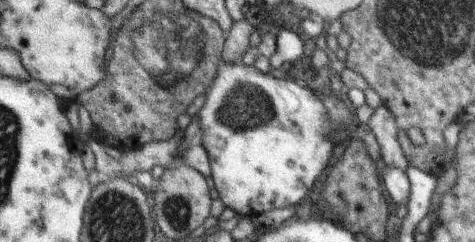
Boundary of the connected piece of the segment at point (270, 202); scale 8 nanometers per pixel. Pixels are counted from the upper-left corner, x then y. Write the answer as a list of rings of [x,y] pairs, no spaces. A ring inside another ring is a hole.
[[[241,61],[221,64],[196,119],[202,129],[197,141],[210,158],[214,188],[224,206],[252,217],[300,202],[334,152],[324,112],[317,93],[304,84],[274,78]]]

